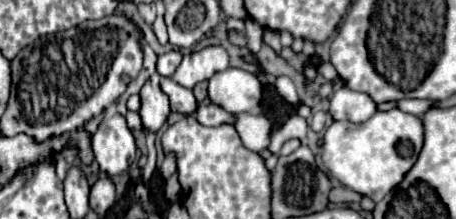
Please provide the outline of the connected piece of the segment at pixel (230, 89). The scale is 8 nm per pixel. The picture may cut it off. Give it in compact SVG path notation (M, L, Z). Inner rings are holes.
M225 69L209 79L211 103L237 115L255 111L261 101L261 83L253 73L243 69Z

